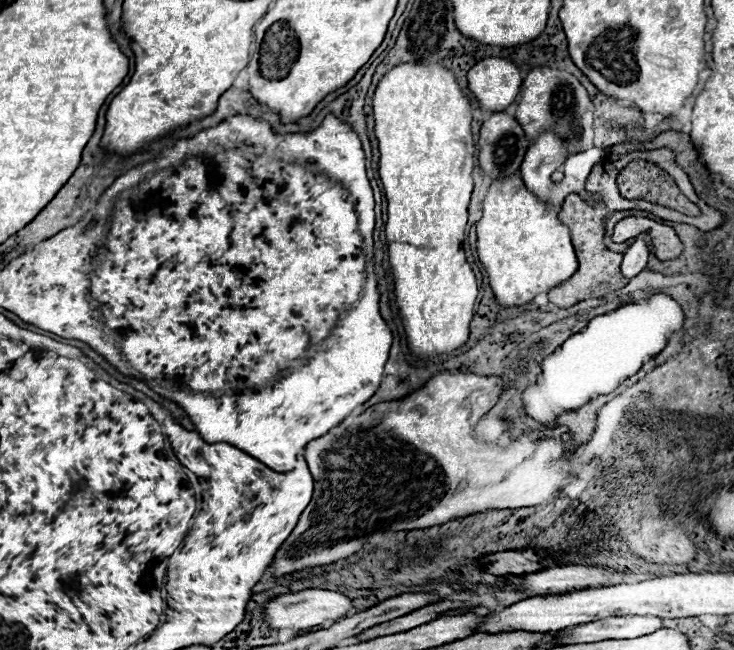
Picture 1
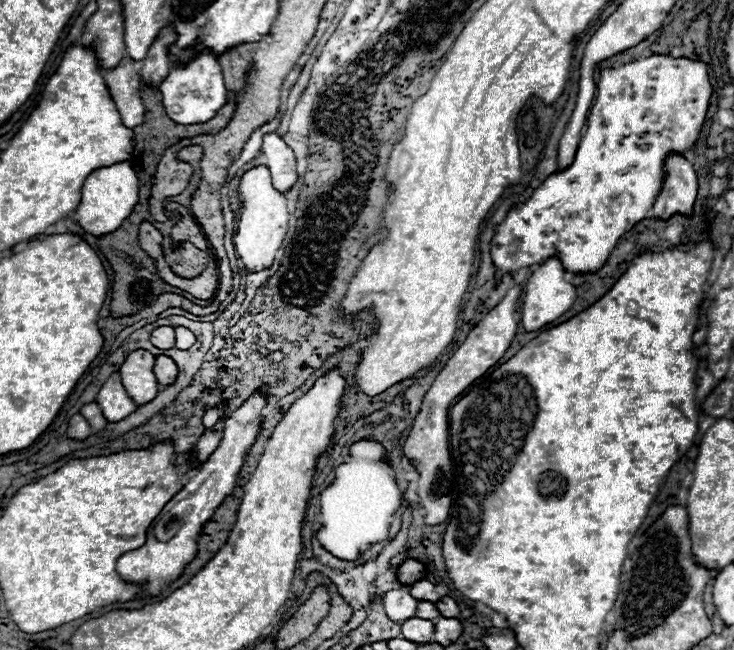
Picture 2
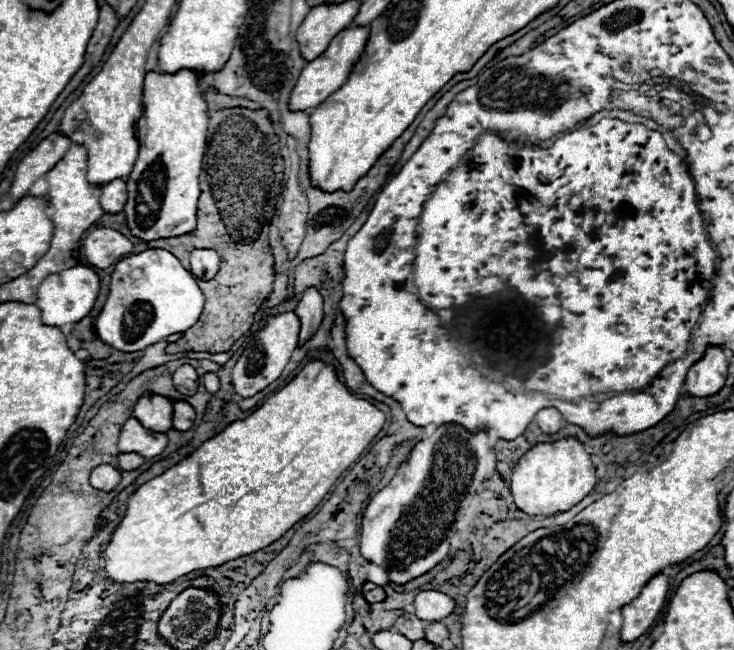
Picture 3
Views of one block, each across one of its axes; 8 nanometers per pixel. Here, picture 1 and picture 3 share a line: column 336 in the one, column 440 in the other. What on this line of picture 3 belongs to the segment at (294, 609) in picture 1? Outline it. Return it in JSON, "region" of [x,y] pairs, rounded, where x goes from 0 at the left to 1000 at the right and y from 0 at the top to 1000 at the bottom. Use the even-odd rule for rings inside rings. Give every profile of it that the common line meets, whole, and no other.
{"region":[[[578,908],[564,923],[564,938],[569,951],[580,957],[602,954],[610,945],[616,945],[619,935],[621,935],[621,926],[597,908]]]}

